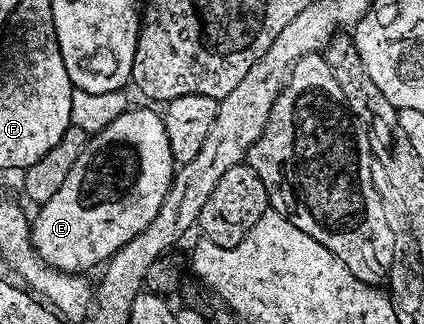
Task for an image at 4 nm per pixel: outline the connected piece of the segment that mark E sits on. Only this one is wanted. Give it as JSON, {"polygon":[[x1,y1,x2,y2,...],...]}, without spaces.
{"polygon":[[144,107,137,111,123,111,89,138,86,149,82,149,78,161,74,161,74,169,70,169,70,177,66,177,62,189,58,189,58,193,54,193,54,197,37,210,40,212,36,219,34,215,31,220,32,243,37,253,47,266,56,267,59,271,88,273,91,267,107,264,114,252,122,249,122,245,135,235,140,235,142,229,158,217,158,209,162,209,162,201,166,201,173,174,174,160,163,118]]}

